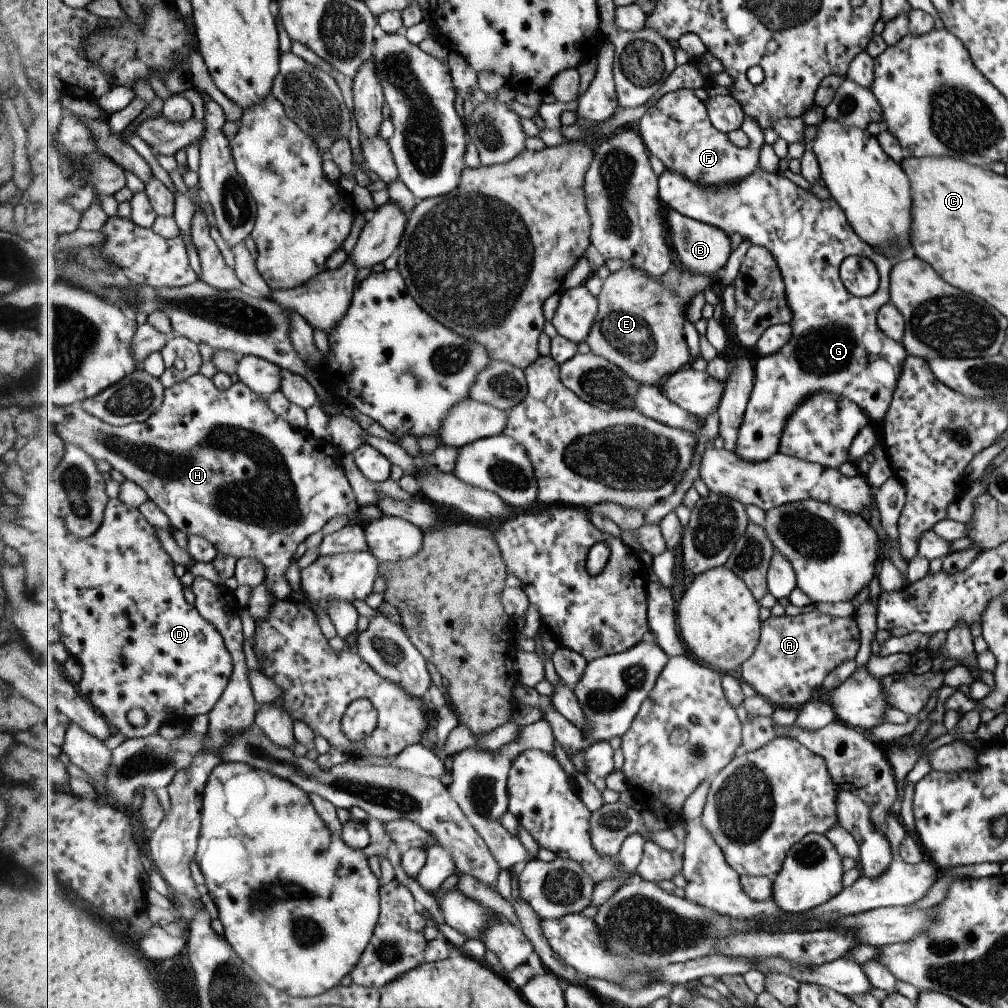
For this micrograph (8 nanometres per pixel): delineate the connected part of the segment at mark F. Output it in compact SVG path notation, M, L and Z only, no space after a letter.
M691 89L665 94L661 100L646 110L637 122L637 130L650 154L658 158L665 169L679 172L687 180L703 188L731 186L751 176L760 165L760 154L765 146L763 129L747 114L741 124L741 130L749 136L749 146L741 148L733 144L728 134L721 132L712 123L706 102Z

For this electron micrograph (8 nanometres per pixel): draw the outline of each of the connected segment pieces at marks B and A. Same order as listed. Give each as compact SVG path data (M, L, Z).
M666 208L665 218L672 248L687 271L694 274L709 275L724 268L734 250L731 236L725 230L685 216L674 208Z
M817 610L795 616L770 616L763 623L761 640L755 656L743 663L738 675L748 683L756 693L762 694L778 707L801 708L809 702L820 688L823 679L830 670L845 660L854 660L859 648L859 629L852 615L848 617L831 617Z

